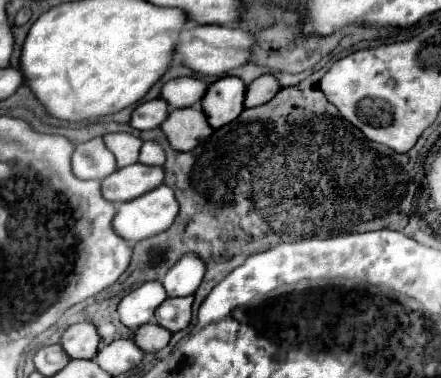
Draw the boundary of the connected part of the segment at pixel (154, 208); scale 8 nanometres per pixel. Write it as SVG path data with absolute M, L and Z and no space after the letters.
M165 184L129 202L119 202L117 208L115 232L131 242L167 232L179 214L175 192Z

